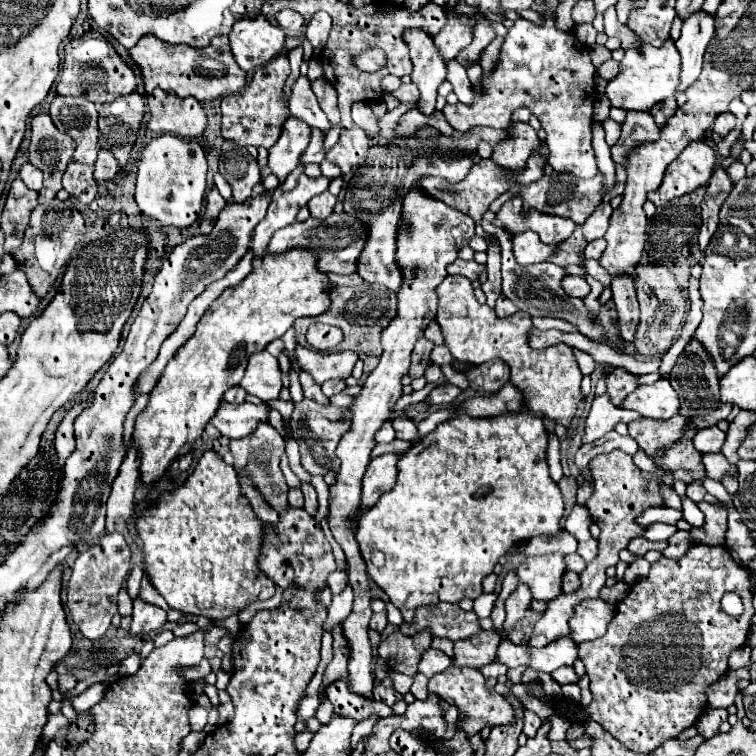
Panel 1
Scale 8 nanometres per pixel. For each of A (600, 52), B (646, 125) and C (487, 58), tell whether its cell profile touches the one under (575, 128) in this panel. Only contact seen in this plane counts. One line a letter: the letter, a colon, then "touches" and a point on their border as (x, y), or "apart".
A: touches (590, 58)
B: apart
C: touches (497, 57)

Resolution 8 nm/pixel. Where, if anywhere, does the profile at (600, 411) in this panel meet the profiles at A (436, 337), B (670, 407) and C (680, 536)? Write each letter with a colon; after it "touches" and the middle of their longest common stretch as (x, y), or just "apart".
A: apart
B: touches (633, 410)
C: apart

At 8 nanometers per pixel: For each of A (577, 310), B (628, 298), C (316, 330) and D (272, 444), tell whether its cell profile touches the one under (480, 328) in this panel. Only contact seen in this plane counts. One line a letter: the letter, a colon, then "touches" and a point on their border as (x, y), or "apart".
A: touches (526, 312)
B: apart
C: apart
D: apart

